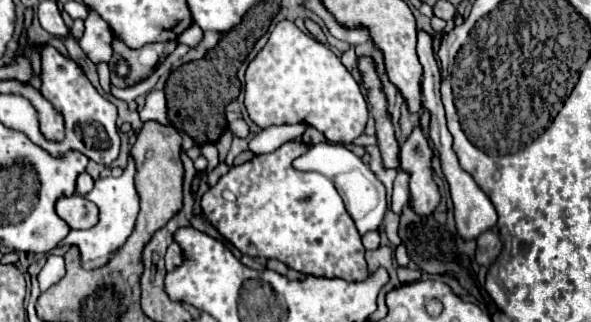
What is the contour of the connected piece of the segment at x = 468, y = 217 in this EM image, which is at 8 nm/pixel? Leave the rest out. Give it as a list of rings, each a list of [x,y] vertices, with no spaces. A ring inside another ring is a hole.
[[[420,31],[418,35],[418,57],[420,63],[424,67],[424,79],[422,79],[422,93],[424,93],[424,105],[430,111],[430,141],[440,157],[442,163],[442,171],[446,175],[446,181],[450,185],[450,193],[452,193],[452,201],[454,201],[454,217],[456,217],[456,225],[458,225],[458,235],[464,239],[476,239],[480,233],[492,229],[496,225],[496,209],[492,205],[492,201],[486,197],[486,193],[476,185],[476,181],[472,179],[472,175],[468,175],[456,159],[456,153],[452,149],[452,135],[446,127],[446,117],[444,117],[444,105],[440,101],[440,69],[436,65],[434,53],[432,53],[432,39],[428,33]]]

